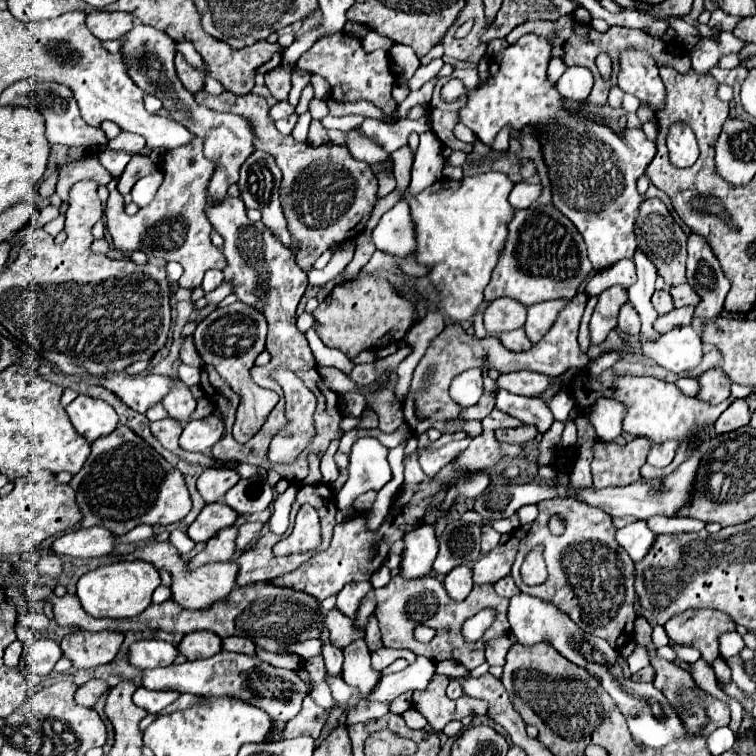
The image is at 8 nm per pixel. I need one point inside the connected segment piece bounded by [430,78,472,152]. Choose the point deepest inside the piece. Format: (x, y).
(443, 117)

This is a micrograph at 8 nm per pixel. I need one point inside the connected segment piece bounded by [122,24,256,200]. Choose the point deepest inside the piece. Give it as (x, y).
(228, 139)

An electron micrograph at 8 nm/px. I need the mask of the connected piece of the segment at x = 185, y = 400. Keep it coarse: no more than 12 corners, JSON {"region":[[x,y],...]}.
{"region":[[176,384],[162,400],[170,418],[184,426],[196,408],[186,386]]}

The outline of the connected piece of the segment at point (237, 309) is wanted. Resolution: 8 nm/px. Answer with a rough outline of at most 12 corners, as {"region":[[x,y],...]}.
{"region":[[242,302],[216,308],[192,338],[240,396],[232,434],[260,430],[279,401],[248,376],[266,318]]}

